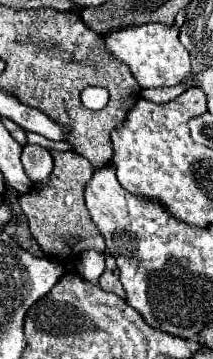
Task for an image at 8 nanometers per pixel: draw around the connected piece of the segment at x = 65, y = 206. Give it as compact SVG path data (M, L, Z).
M51 151L51 157L53 157L53 171L49 175L47 181L43 181L41 185L33 185L29 193L21 195L19 197L19 205L29 221L29 229L31 229L31 235L37 239L37 243L41 245L41 249L49 255L49 257L55 257L55 259L71 259L71 261L77 261L81 257L81 253L85 249L97 249L97 251L103 251L105 249L105 239L101 237L97 225L91 221L91 215L89 211L85 209L85 199L83 199L83 187L85 183L89 181L89 177L93 175L93 167L91 163L81 157L79 153L75 151Z

